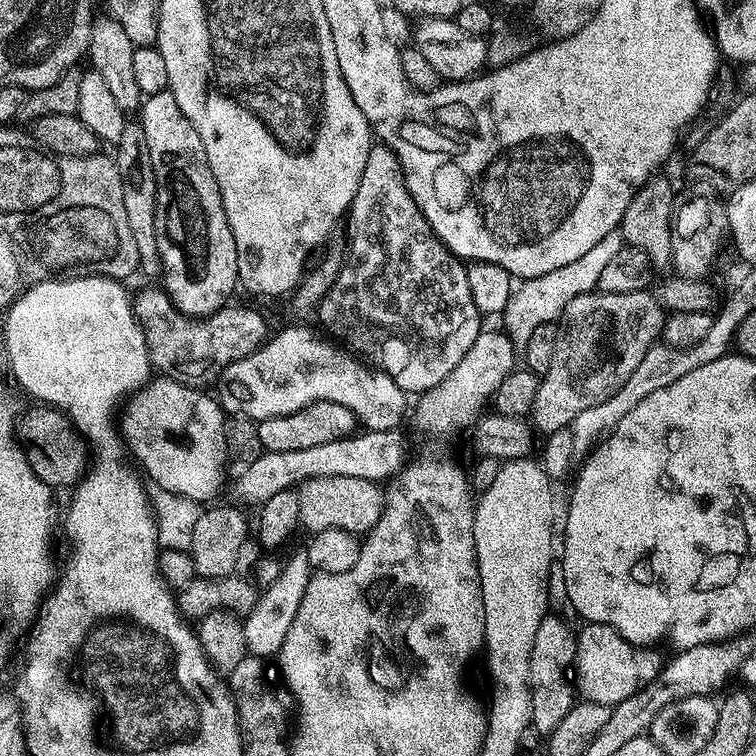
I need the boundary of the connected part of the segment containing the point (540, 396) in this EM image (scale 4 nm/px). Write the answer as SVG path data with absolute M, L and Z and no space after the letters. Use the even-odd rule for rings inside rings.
M641 290L632 293L585 294L574 298L564 313L558 317L558 338L554 359L550 361L550 370L542 373L542 379L536 386L536 397L530 418L537 429L544 428L545 433L568 428L572 420L582 410L606 402L614 390L622 390L622 382L634 374L638 362L661 339L666 321L666 308L659 299L651 296L651 291Z

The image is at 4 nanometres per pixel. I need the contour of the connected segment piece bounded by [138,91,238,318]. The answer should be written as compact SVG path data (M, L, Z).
M169 91L162 94L154 94L147 97L141 103L138 109L138 123L142 126L142 130L148 135L151 147L154 149L154 163L156 166L156 249L159 252L159 267L164 274L162 287L167 292L168 297L172 299L172 305L179 310L184 316L199 318L201 316L209 316L225 307L229 303L228 300L232 296L232 291L238 288L238 250L234 246L234 234L230 230L230 222L226 218L226 210L222 206L222 194L218 190L218 182L214 178L214 174L210 170L210 162L206 158L206 146L202 146L202 138L198 138L198 130L194 130L194 126L190 122L190 118L186 118L186 114L182 114L182 110L178 106L176 99L172 97Z

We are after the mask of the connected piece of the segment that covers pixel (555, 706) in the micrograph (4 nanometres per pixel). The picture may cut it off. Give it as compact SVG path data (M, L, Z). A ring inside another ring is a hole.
M555 614L544 616L542 622L538 622L538 631L534 633L534 650L530 654L528 671L531 727L537 728L543 734L552 733L574 705L574 688L570 683L570 673L576 663L577 635L575 627L572 629L562 617Z

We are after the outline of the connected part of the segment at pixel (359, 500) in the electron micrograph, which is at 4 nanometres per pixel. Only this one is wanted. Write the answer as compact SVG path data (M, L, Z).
M316 477L305 480L298 488L300 523L305 529L308 527L312 534L327 528L345 528L347 532L366 534L378 522L383 508L381 485L366 478Z

